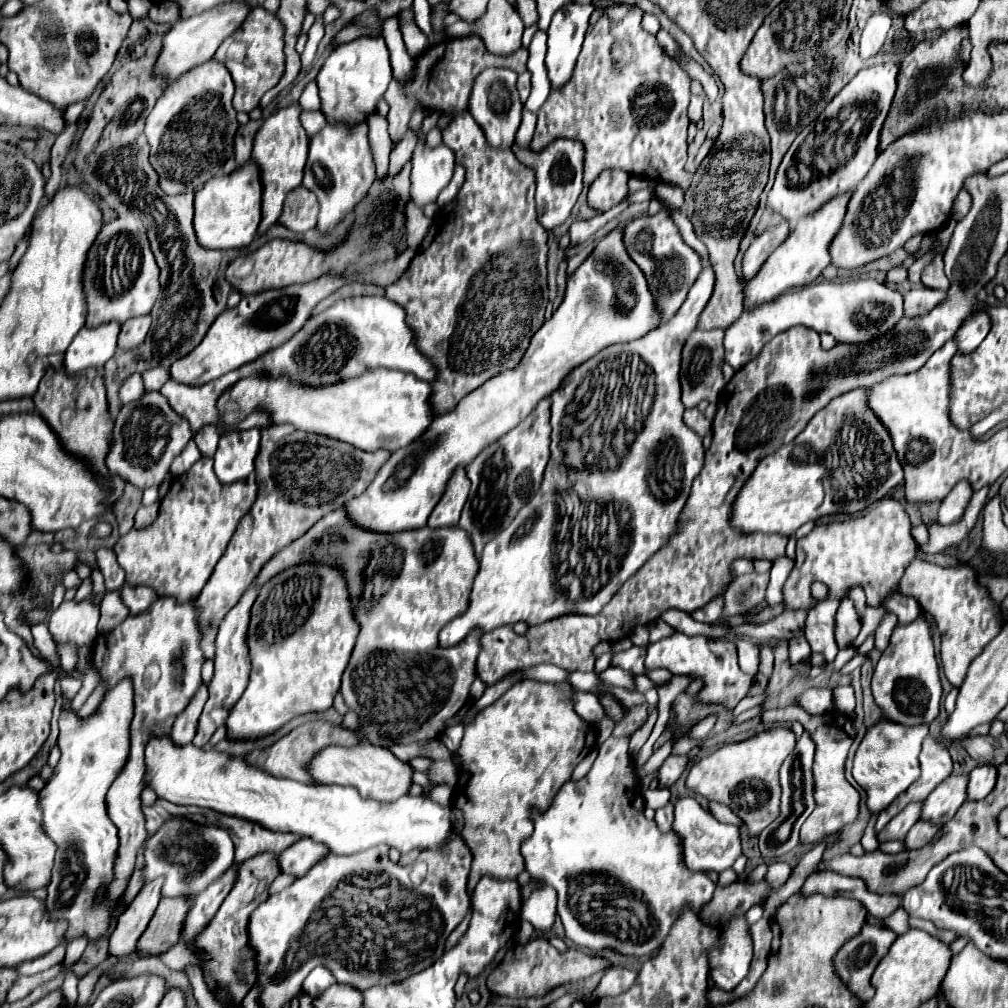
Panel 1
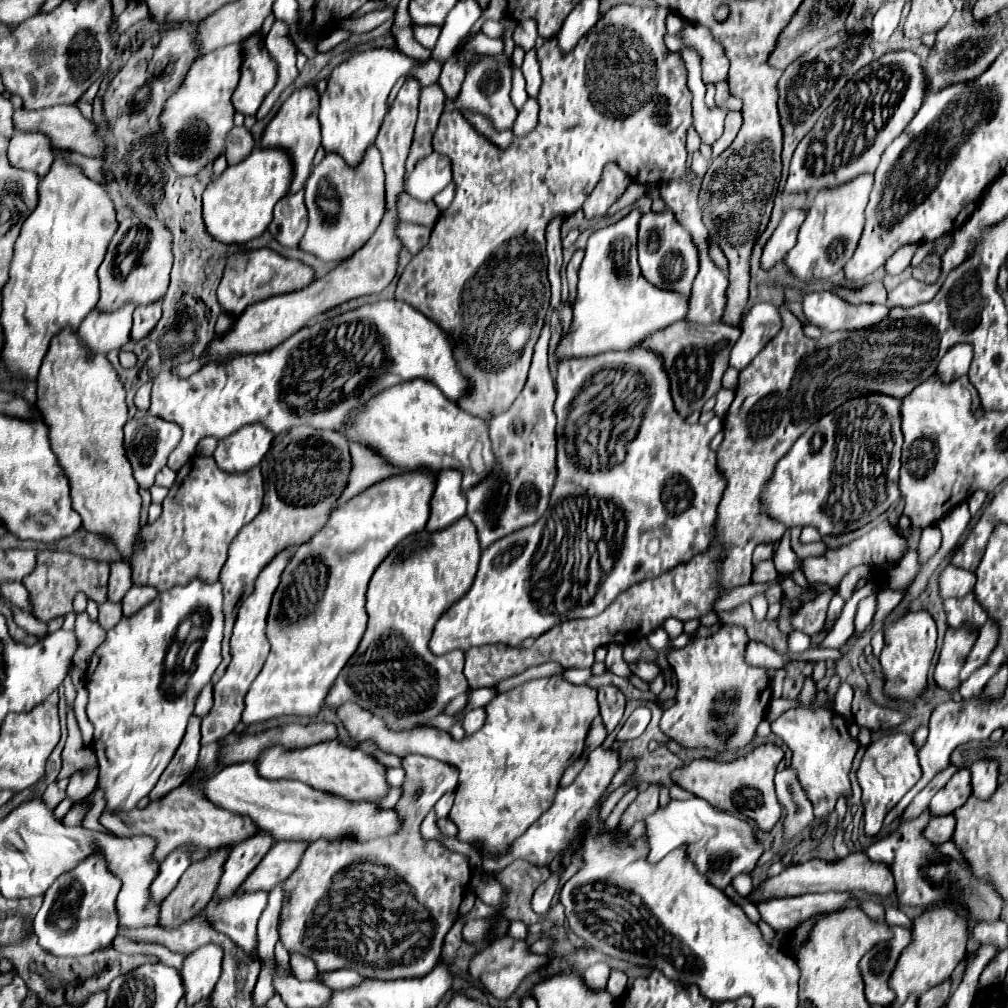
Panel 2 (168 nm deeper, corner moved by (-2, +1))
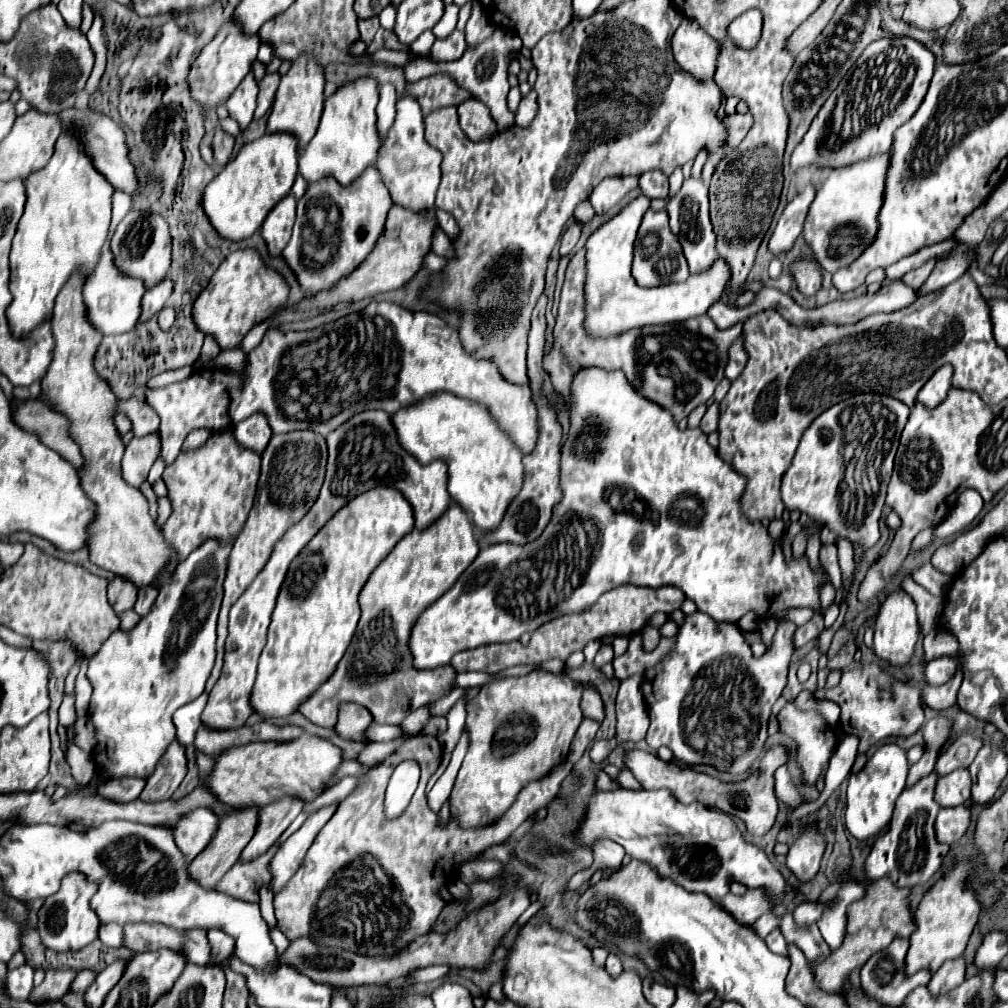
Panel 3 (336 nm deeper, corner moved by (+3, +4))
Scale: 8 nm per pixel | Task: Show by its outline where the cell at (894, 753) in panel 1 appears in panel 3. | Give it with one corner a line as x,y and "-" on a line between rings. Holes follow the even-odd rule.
897,743
881,745
875,755
863,765
861,771
853,771
847,787
847,809
845,809
845,825
849,833
857,839
869,839
879,835
879,831
891,821
895,801
905,787
907,777
907,751

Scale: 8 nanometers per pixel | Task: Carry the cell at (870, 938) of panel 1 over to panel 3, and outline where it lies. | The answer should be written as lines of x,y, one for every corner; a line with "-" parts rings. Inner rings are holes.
895,937
889,947
869,957
869,961
861,967
861,987
867,997
895,1007
901,1005
901,999
905,999
907,993
911,993
917,985
927,985
931,973
919,971
911,977
905,977
905,957
893,955
891,947
907,947
907,939

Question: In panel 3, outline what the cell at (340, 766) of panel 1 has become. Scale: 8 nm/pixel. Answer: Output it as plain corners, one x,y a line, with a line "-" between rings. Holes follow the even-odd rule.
301,735
295,741
255,741
227,749
217,757
217,765
209,777
209,789
233,807
261,807
283,797
295,797
303,803
317,799
325,791
325,783
343,763
343,753
337,745
323,737

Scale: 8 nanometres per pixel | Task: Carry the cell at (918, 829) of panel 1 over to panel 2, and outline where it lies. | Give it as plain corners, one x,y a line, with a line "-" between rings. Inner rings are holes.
950,814
950,816
932,818
924,834
926,834
926,838
930,838
930,842
934,842
934,844
944,844
944,842
948,842
948,840
952,838
952,834
954,834
954,824
956,824
956,820
954,820
952,814

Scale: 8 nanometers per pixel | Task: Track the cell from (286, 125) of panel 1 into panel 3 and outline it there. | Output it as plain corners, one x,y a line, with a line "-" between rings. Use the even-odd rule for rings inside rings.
311,55
295,59
291,69
281,77
281,85
277,89
275,103
273,103
269,119
267,119
267,133
287,131
287,133
295,135
299,141
299,153
303,153
319,127
319,117
323,111
323,99
325,99
323,87
325,87
323,69
315,63
315,59

